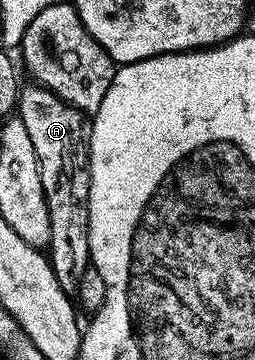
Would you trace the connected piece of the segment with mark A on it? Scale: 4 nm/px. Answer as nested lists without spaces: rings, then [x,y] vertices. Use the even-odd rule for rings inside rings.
[[[37,84],[23,85],[16,107],[17,121],[28,132],[38,157],[40,184],[48,204],[48,257],[60,288],[77,295],[78,285],[91,269],[90,261],[90,128],[87,115]]]

